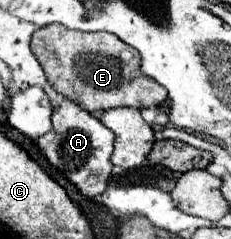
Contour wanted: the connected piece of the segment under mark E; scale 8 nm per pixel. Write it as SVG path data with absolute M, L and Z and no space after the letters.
M48 24L34 32L32 52L52 88L68 100L78 100L78 104L90 114L116 106L158 106L166 100L166 88L140 74L138 52L114 34L80 32L68 30L60 24Z

